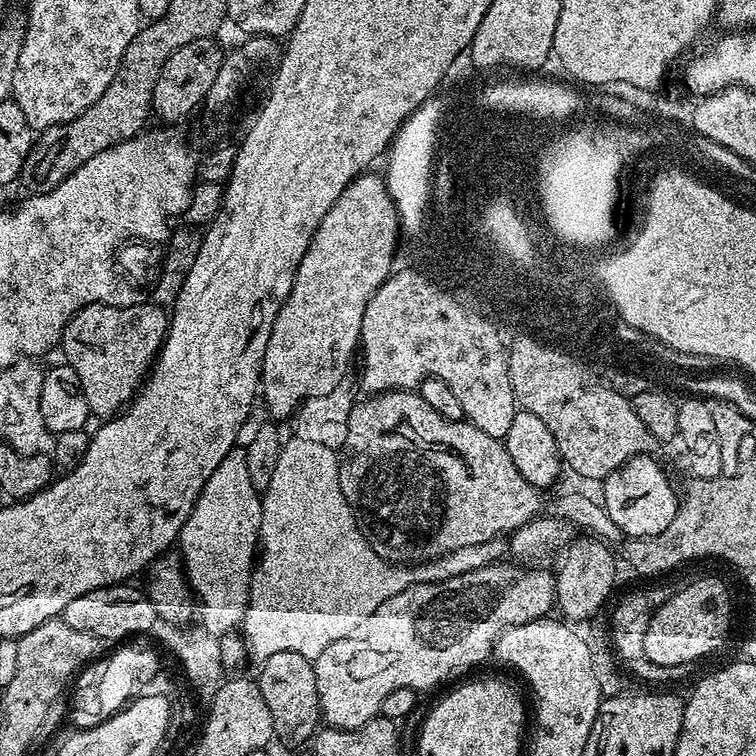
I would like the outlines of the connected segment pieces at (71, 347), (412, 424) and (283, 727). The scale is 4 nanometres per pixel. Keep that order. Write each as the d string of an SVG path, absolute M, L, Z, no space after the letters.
M155 302L131 304L130 306L110 306L91 304L78 310L64 327L59 347L64 348L63 359L78 374L80 392L86 398L88 411L93 417L111 418L132 403L138 395L150 369L156 363L156 355L164 344L168 332L169 313Z
M419 391L379 392L372 394L377 394L377 396L372 396L369 400L362 401L361 404L360 401L353 403L352 412L349 414L349 429L339 461L342 494L356 514L360 533L364 535L366 542L370 542L370 546L382 559L387 560L390 564L412 566L417 562L434 560L470 546L488 546L495 536L505 535L504 537L507 537L522 525L528 524L541 515L541 489L530 486L530 482L526 482L526 478L522 478L522 474L518 474L514 461L510 458L508 451L504 449L503 440L490 438L490 434L478 430L478 426L468 423L467 419L447 420L442 418L442 414L436 413L427 402L422 402Z
M279 652L270 654L259 665L258 683L266 706L270 706L272 731L275 739L289 746L304 744L315 737L322 724L316 665L313 661L302 658L302 654Z

